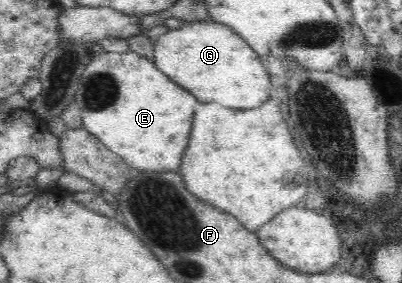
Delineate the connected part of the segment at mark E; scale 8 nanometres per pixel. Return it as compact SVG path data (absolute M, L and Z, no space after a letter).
M104 51L94 56L94 60L90 60L90 64L84 68L78 80L74 101L82 111L83 127L128 166L146 172L172 172L180 168L182 156L190 140L194 108L199 100L158 70L152 59L134 51L129 53Z

